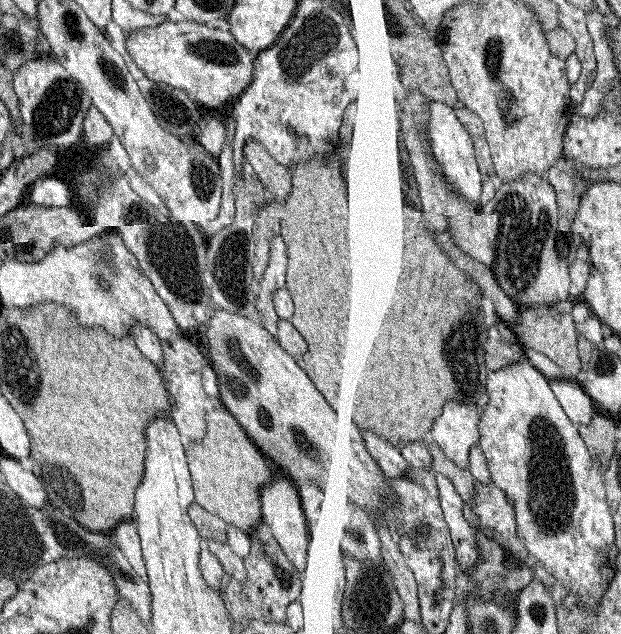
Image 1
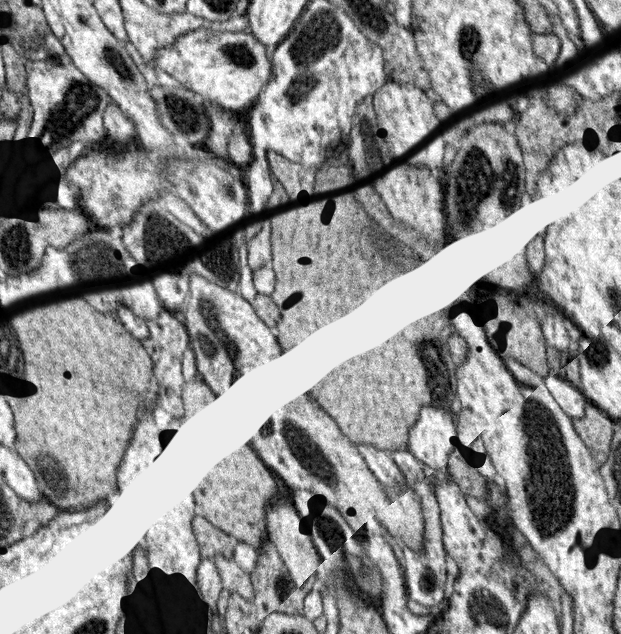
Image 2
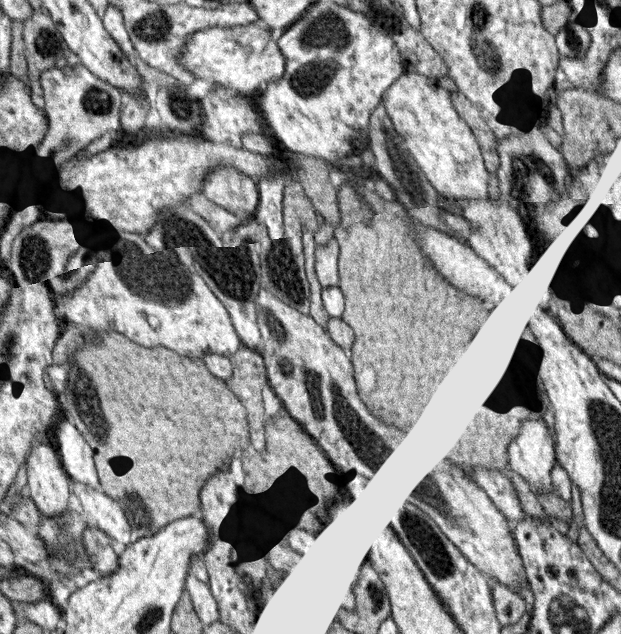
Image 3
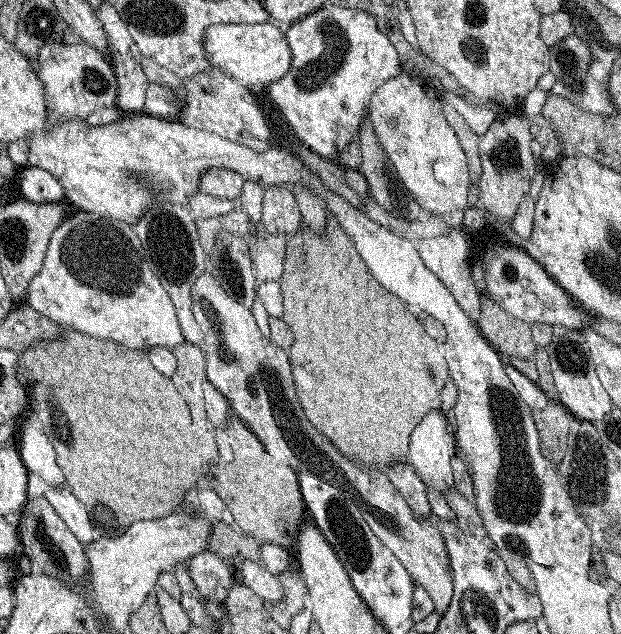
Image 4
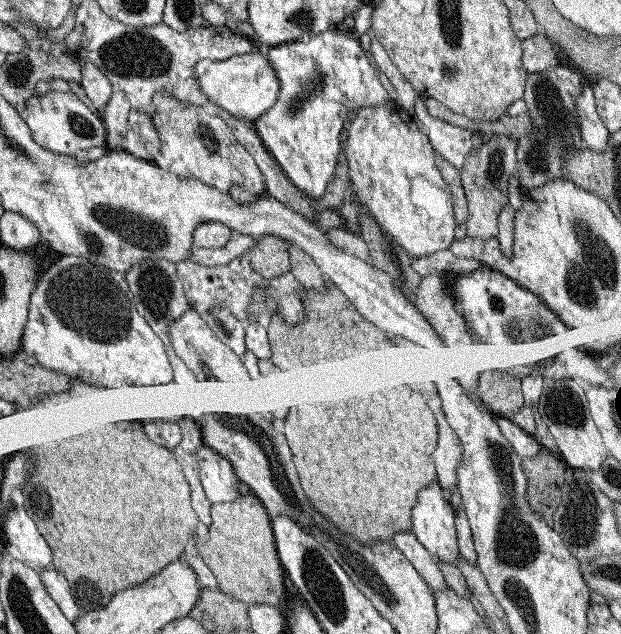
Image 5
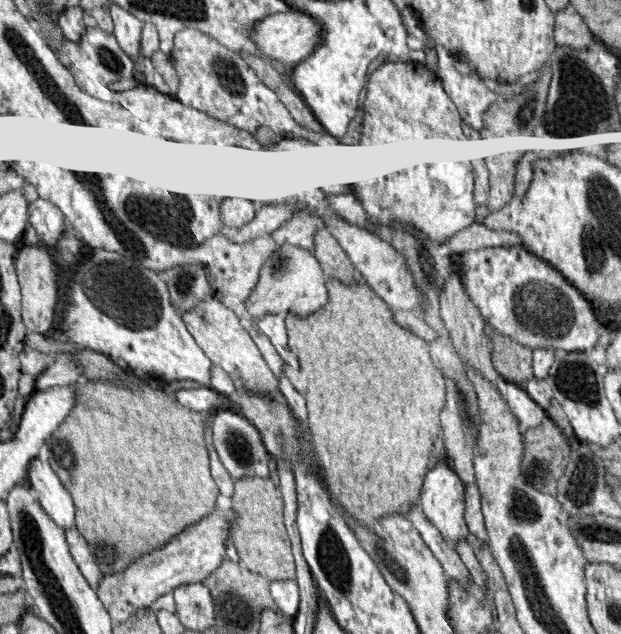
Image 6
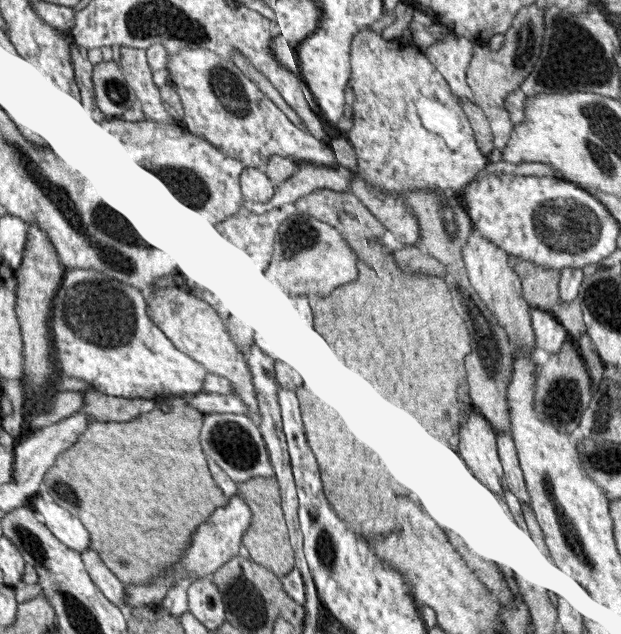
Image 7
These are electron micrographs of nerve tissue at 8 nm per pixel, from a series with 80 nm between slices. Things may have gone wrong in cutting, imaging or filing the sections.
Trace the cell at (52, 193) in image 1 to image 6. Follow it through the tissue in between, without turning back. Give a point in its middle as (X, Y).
(48, 222)

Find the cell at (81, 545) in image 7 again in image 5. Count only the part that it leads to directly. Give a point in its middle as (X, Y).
(18, 529)

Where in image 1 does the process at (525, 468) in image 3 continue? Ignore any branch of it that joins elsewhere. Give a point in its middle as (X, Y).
(456, 430)

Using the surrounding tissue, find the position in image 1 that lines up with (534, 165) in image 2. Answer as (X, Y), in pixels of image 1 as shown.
(566, 203)

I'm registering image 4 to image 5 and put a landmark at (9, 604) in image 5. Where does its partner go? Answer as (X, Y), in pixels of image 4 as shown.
(29, 532)

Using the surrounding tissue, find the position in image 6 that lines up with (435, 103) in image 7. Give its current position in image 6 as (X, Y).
(442, 132)

